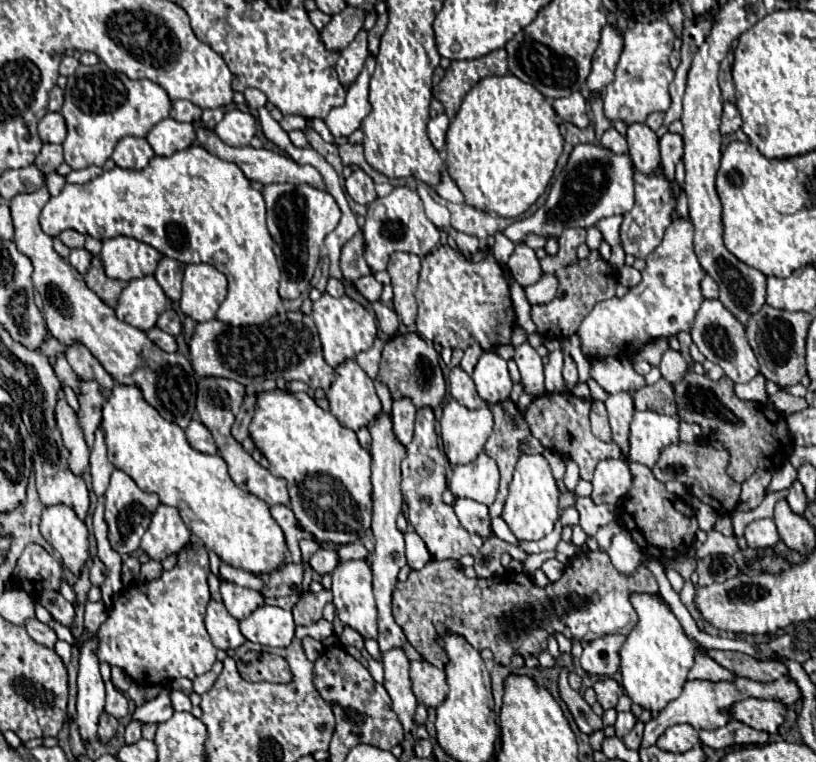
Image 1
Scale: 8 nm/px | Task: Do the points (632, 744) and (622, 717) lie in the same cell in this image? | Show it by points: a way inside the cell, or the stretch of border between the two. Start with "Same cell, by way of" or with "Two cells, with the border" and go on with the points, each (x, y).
Two cells, with the border (623, 741), (623, 738), (625, 738), (625, 736), (629, 734), (631, 730), (633, 730), (635, 724), (638, 721)

